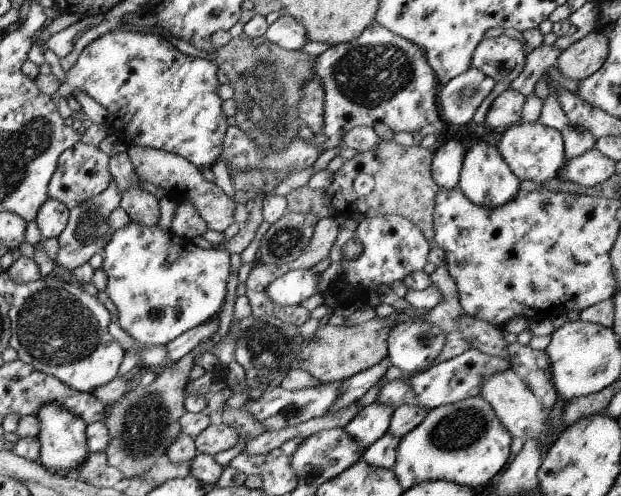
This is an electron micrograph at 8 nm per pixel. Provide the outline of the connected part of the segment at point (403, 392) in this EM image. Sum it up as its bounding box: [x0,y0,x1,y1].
[376,348,508,409]

